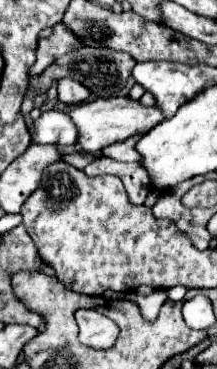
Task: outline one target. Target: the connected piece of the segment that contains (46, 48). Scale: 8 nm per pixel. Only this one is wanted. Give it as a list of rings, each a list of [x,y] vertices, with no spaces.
[[[58,23],[52,27],[52,35],[48,39],[38,41],[38,53],[36,53],[36,63],[30,69],[30,75],[36,77],[40,75],[48,65],[52,65],[58,57],[84,47],[82,41],[64,25]]]

